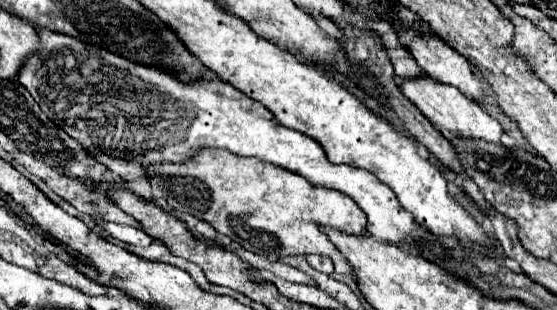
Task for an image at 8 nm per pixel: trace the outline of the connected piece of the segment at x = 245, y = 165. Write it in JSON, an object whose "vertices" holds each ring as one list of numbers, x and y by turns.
{"vertices":[[202,148,182,164,148,164,146,178,152,186,152,198,164,198,174,212,190,214,208,222,216,232,232,238,242,248,266,256,326,254,334,260,338,274,352,274,350,264,324,236,320,226,332,226,346,234,364,236,366,216,344,194,312,186,306,178,278,168,258,158,240,158,226,150]]}

